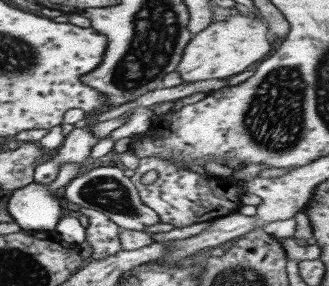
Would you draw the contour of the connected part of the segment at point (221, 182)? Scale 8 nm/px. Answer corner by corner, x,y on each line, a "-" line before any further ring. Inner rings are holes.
158,157
139,158
134,174
129,179
135,186
139,199
148,208
156,212
159,222
172,224
174,228
212,221
216,218
233,214
234,210
237,210
237,207
242,205
243,183
238,183
232,177
230,179
222,179
210,177
209,175
201,176
188,169
178,168
169,160
-
148,170
156,170
158,177
151,184
141,184
140,178

